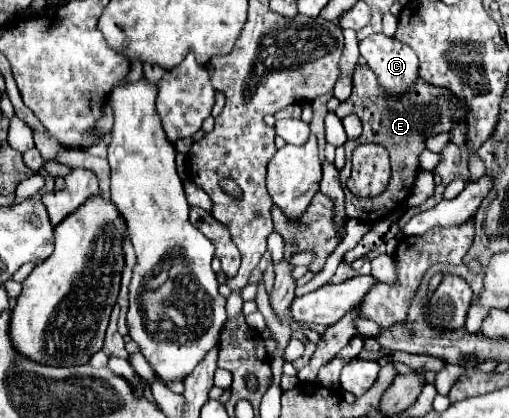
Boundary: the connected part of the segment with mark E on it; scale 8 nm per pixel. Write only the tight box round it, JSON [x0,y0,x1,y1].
[336,66,466,222]

